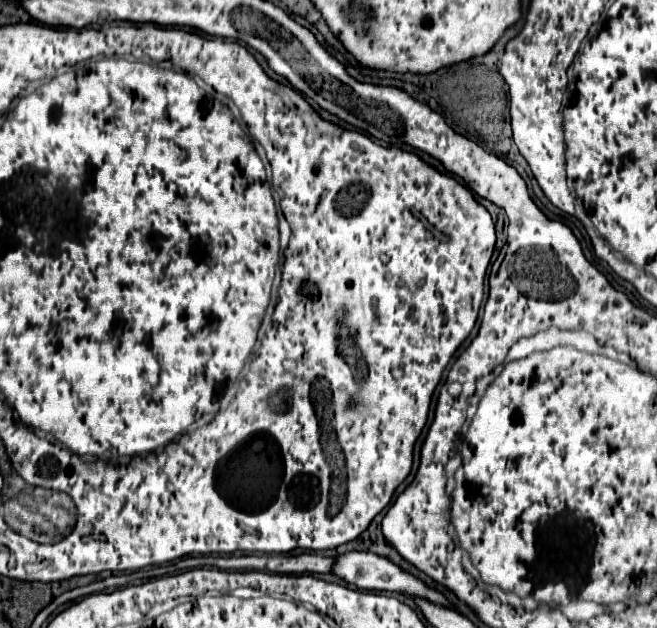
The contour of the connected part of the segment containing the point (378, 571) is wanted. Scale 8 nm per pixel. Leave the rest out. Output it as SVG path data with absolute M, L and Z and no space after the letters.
M350 551L350 553L338 555L334 559L332 573L336 573L342 581L356 585L358 589L366 589L366 591L392 591L392 593L406 591L406 593L420 595L420 597L426 597L426 599L430 599L434 603L440 603L440 605L448 607L446 599L438 591L428 589L422 581L418 581L410 573L404 573L400 567L396 567L394 563L390 563L386 557L380 557L380 555L374 555L374 553L368 553L368 551Z

